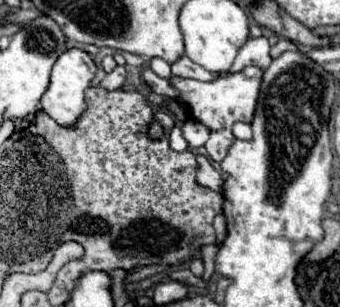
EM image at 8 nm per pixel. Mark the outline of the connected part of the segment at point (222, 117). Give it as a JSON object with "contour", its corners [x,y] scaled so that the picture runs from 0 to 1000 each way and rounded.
{"contour":[[[721,218],[703,238],[644,244],[644,257],[626,257],[615,270],[574,264],[574,257],[526,257],[526,251],[503,251],[497,264],[485,264],[485,257],[462,251],[444,225],[421,231],[421,257],[444,277],[444,290],[456,303],[485,309],[485,316],[515,316],[521,329],[544,336],[556,349],[556,375],[574,394],[591,394],[621,427],[621,446],[615,446],[603,485],[609,485],[615,511],[638,531],[656,524],[656,511],[668,505],[668,485],[691,459],[691,446],[679,433],[685,401],[697,401],[697,394],[738,401],[744,394],[756,309],[762,309],[762,283],[768,283],[768,251],[774,251],[774,231],[762,218]]]}

